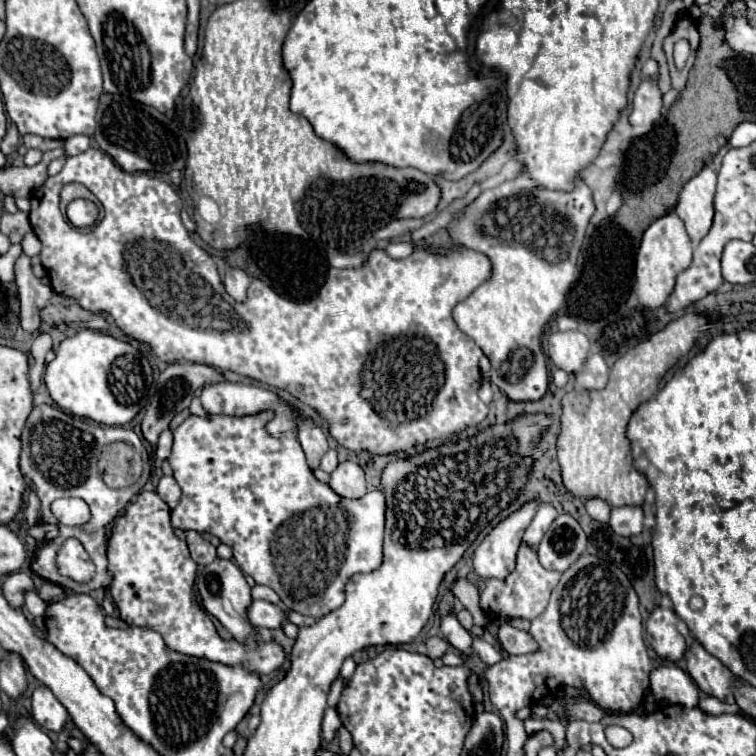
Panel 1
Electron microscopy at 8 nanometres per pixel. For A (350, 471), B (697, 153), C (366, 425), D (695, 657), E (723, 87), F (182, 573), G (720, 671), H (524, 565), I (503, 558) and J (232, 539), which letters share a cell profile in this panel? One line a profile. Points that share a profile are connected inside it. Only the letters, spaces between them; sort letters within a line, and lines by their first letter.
A
B E
C
D G
F
H
I
J

